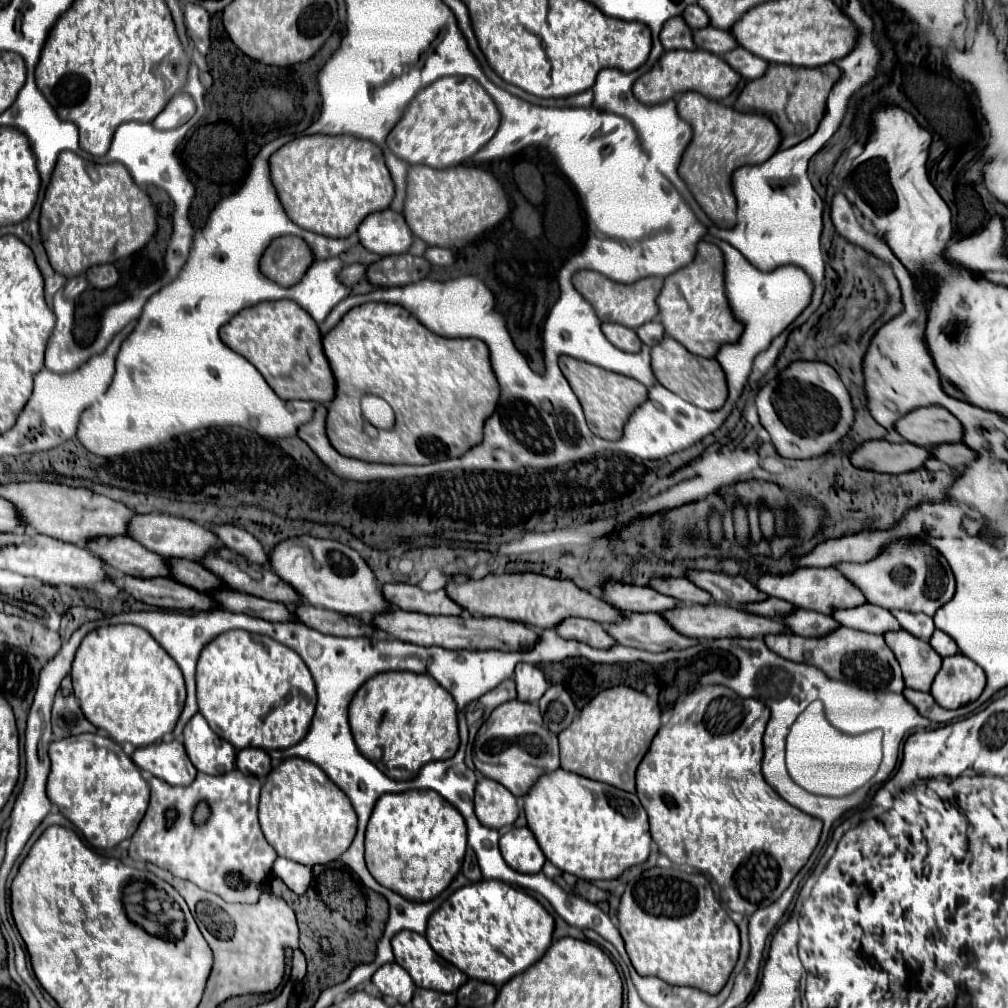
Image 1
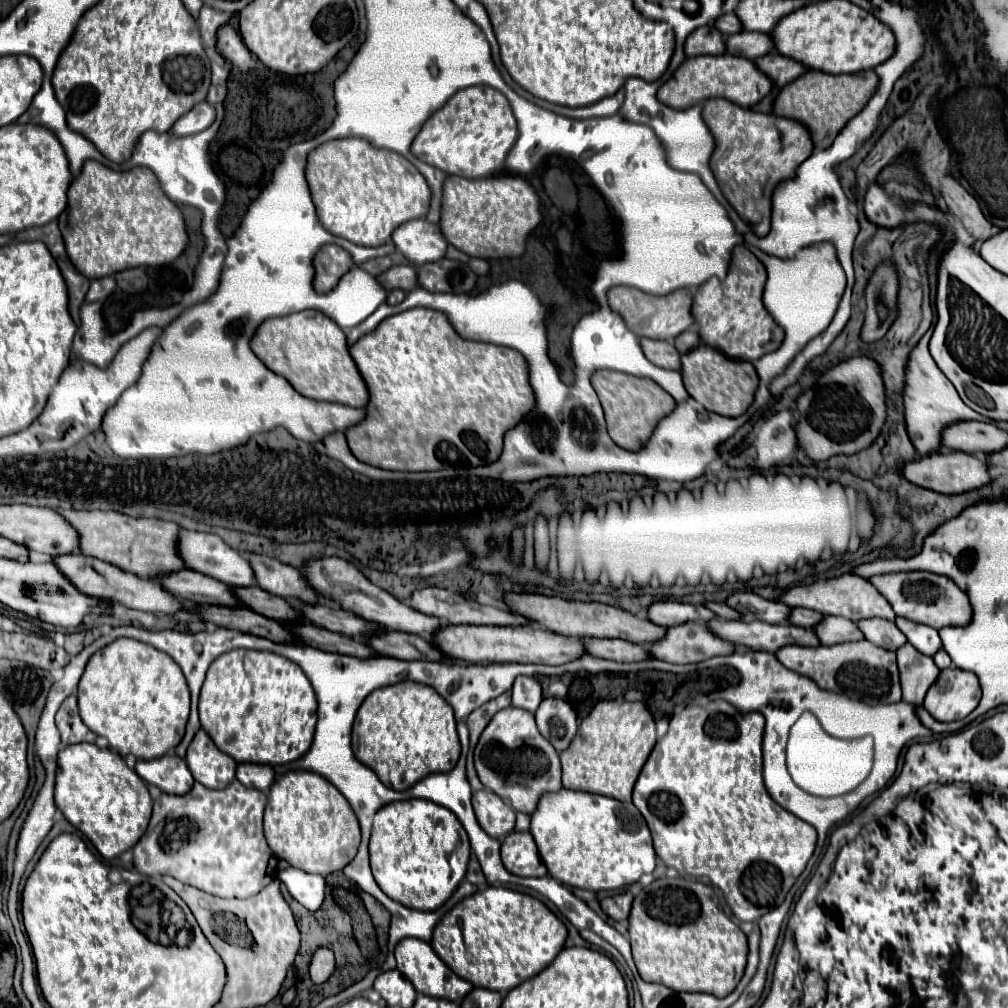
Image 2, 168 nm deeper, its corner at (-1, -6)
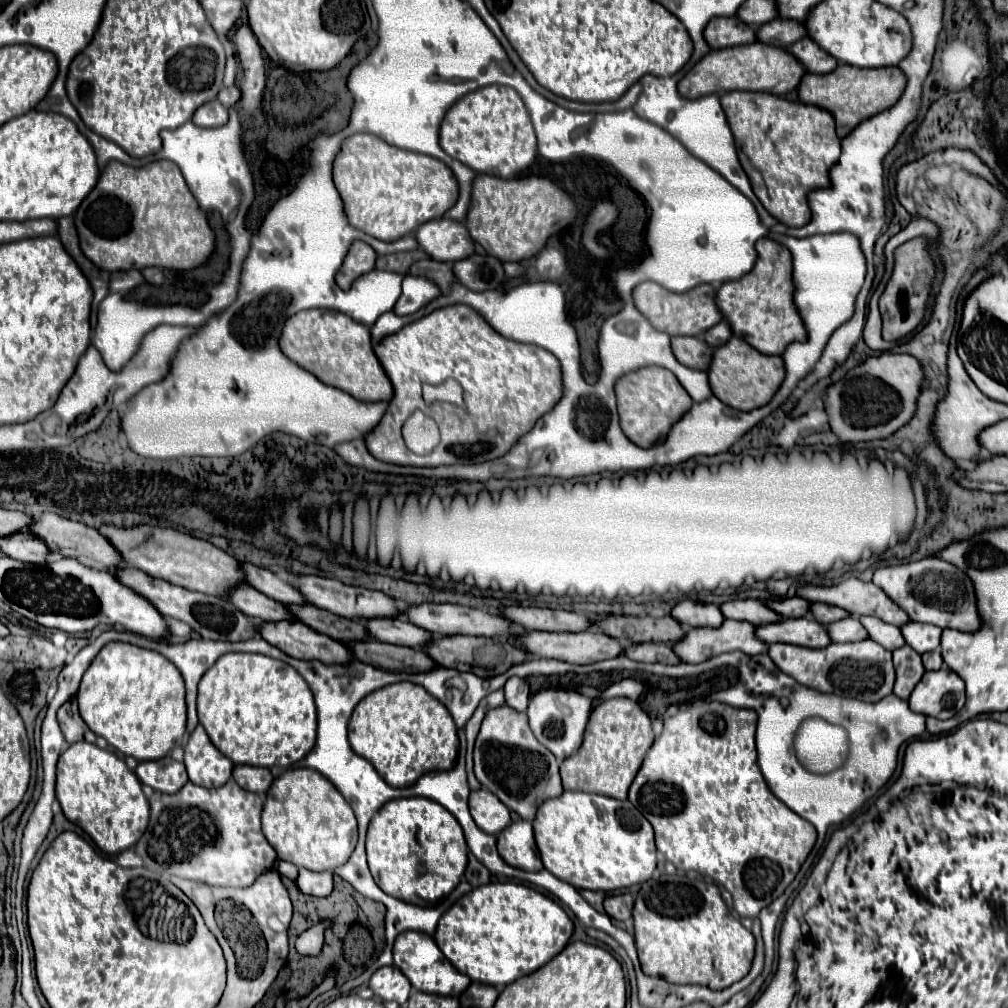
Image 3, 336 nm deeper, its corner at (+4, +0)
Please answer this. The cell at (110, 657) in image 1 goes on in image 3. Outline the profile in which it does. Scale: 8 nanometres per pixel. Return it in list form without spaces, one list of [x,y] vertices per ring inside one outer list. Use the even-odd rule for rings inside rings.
[[[115,641],[105,645],[81,679],[77,703],[79,703],[79,713],[87,723],[87,727],[95,735],[107,739],[121,755],[135,757],[137,761],[155,761],[165,757],[173,747],[183,745],[183,735],[187,725],[183,677],[177,671],[177,667],[157,651],[149,651],[131,643],[115,643]]]

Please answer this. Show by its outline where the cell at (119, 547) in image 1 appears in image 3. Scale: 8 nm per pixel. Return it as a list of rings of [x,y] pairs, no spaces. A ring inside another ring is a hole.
[[[241,585],[239,589],[235,589],[235,593],[231,595],[231,603],[235,603],[235,607],[239,611],[243,611],[249,617],[259,617],[261,621],[273,623],[273,621],[297,621],[295,615],[291,615],[291,611],[273,601],[271,597],[259,593],[257,589],[245,587]]]

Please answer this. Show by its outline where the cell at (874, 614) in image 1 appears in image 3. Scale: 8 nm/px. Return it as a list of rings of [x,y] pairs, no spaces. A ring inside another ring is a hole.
[[[861,617],[861,623],[867,629],[869,637],[873,641],[877,641],[879,645],[887,647],[889,651],[895,651],[895,649],[905,645],[905,639],[903,639],[899,627],[889,625],[889,623],[885,623],[885,621],[877,619],[877,617]]]

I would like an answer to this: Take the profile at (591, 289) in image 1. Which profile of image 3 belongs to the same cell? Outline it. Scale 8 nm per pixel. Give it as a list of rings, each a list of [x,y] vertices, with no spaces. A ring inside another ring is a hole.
[[[641,283],[633,291],[633,299],[637,309],[651,321],[653,327],[659,331],[665,331],[669,335],[701,335],[713,325],[723,321],[723,315],[719,315],[719,309],[715,307],[715,293],[717,289],[713,285],[699,285],[687,293],[673,293],[657,283]]]

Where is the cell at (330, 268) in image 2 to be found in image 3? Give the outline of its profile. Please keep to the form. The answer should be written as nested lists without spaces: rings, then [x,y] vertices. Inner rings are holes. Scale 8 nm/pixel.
[[[355,241],[351,245],[351,251],[349,251],[347,259],[345,259],[345,265],[341,267],[341,271],[335,277],[337,285],[343,291],[347,291],[357,277],[373,271],[375,263],[377,263],[377,251],[363,241]]]

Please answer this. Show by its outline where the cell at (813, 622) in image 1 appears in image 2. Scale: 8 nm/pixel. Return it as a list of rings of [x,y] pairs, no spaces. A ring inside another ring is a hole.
[[[824,617],[820,621],[820,625],[816,625],[814,633],[822,645],[836,645],[836,643],[864,639],[864,635],[856,627],[856,623],[842,619],[842,617]]]

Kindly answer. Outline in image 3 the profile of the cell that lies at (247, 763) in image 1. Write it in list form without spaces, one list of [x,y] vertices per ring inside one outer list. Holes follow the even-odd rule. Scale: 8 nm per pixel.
[[[235,765],[233,769],[233,779],[243,787],[245,791],[263,795],[273,783],[273,775],[269,769],[263,767],[251,767],[251,765]]]

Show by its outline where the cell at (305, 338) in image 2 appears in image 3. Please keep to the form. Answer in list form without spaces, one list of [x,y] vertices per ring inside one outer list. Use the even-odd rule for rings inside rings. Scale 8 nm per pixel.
[[[327,309],[301,311],[287,319],[279,343],[283,353],[291,361],[299,363],[301,367],[317,375],[323,383],[343,389],[359,401],[391,401],[393,387],[373,351],[371,331],[367,325],[357,323],[349,315]],[[347,355],[351,355],[353,361],[343,361],[341,365],[341,359],[345,359]]]

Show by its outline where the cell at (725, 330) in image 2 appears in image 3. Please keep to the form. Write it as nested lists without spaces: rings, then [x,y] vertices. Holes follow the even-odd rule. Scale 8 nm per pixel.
[[[773,239],[757,243],[757,265],[749,275],[723,283],[717,293],[717,307],[731,323],[735,335],[747,337],[747,343],[765,355],[781,355],[787,345],[807,339],[807,329],[795,311],[795,285],[791,279],[791,251]]]

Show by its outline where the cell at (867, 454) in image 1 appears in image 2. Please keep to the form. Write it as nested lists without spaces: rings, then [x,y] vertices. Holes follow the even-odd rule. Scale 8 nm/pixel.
[[[934,451],[930,455],[908,461],[902,465],[902,477],[914,485],[920,485],[938,493],[962,493],[962,491],[982,487],[990,481],[986,473],[986,463],[962,451]]]

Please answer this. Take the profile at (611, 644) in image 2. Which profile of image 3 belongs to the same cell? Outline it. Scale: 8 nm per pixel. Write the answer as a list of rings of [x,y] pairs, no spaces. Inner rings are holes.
[[[639,643],[625,649],[625,655],[635,661],[643,663],[667,663],[667,665],[679,665],[679,657],[673,651],[671,643]]]

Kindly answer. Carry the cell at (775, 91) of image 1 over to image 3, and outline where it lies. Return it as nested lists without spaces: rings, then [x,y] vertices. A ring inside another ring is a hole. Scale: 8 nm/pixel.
[[[839,65],[835,71],[827,75],[807,73],[799,85],[799,99],[803,103],[831,111],[837,121],[837,135],[847,137],[861,121],[893,107],[903,95],[905,85],[907,85],[907,77],[899,67],[861,69],[851,65]]]

